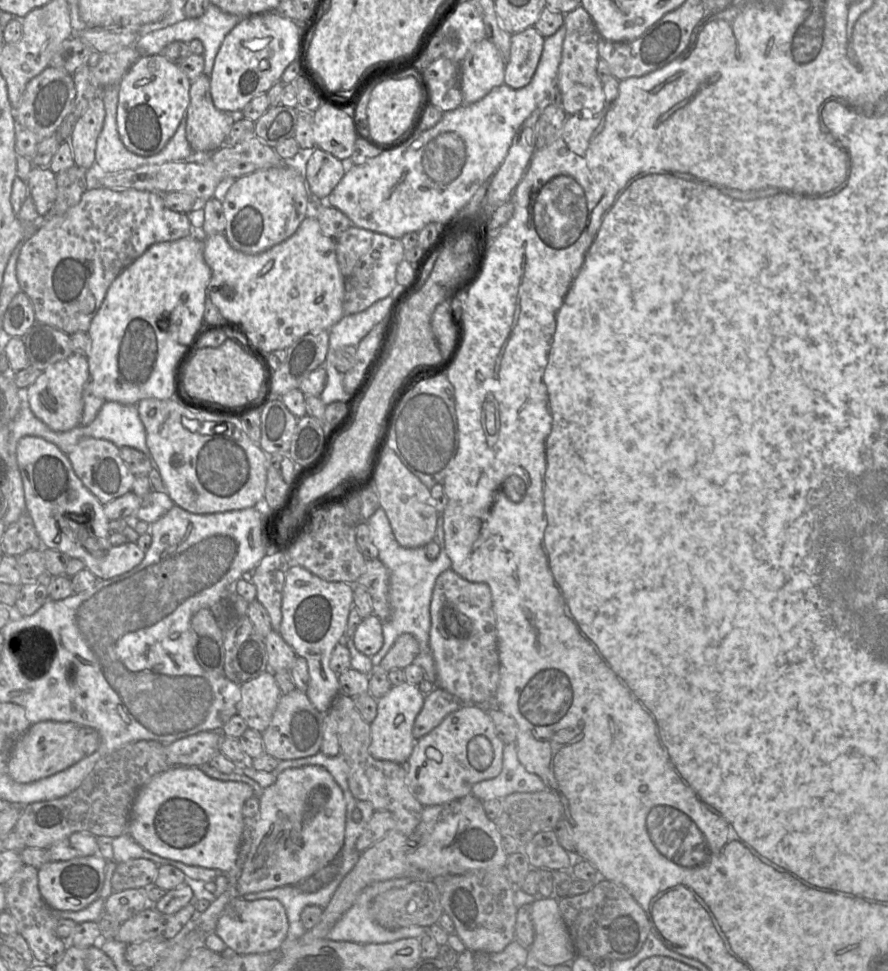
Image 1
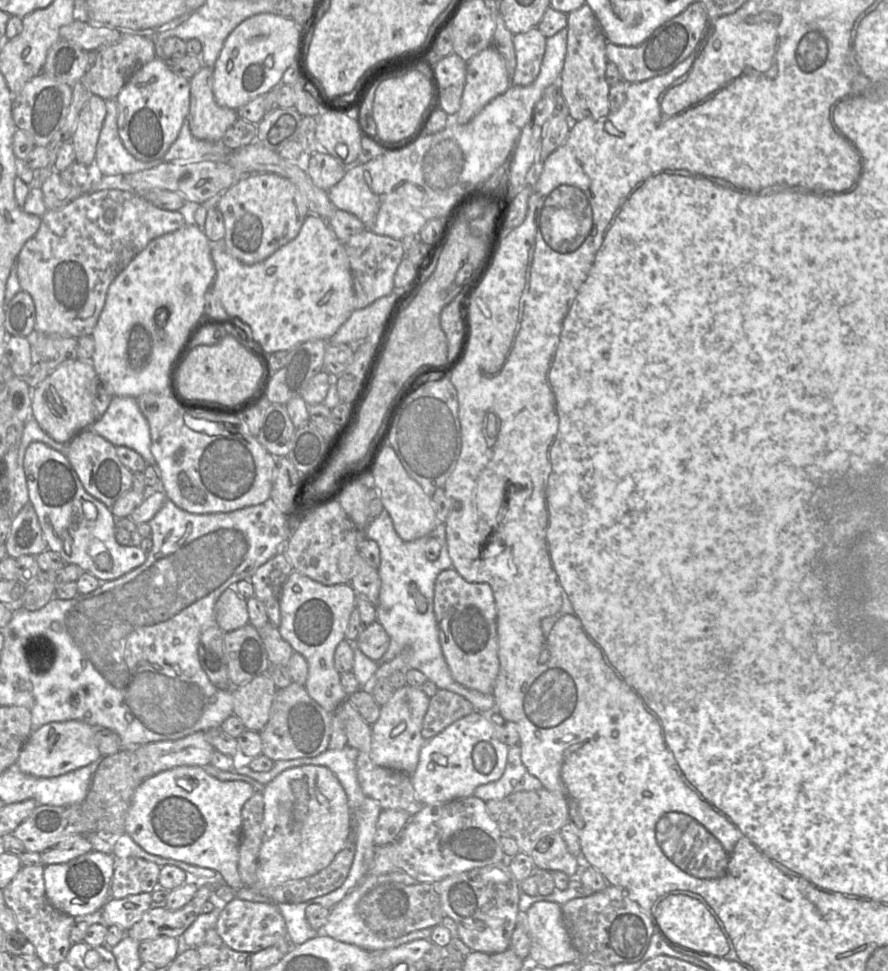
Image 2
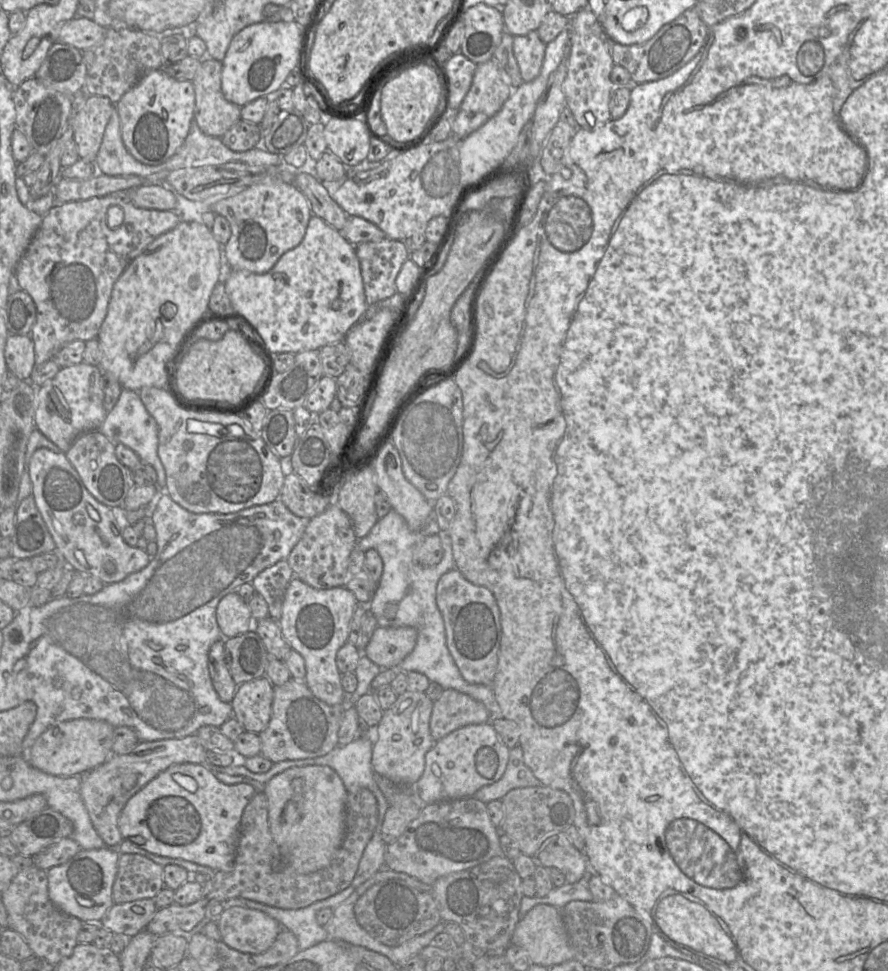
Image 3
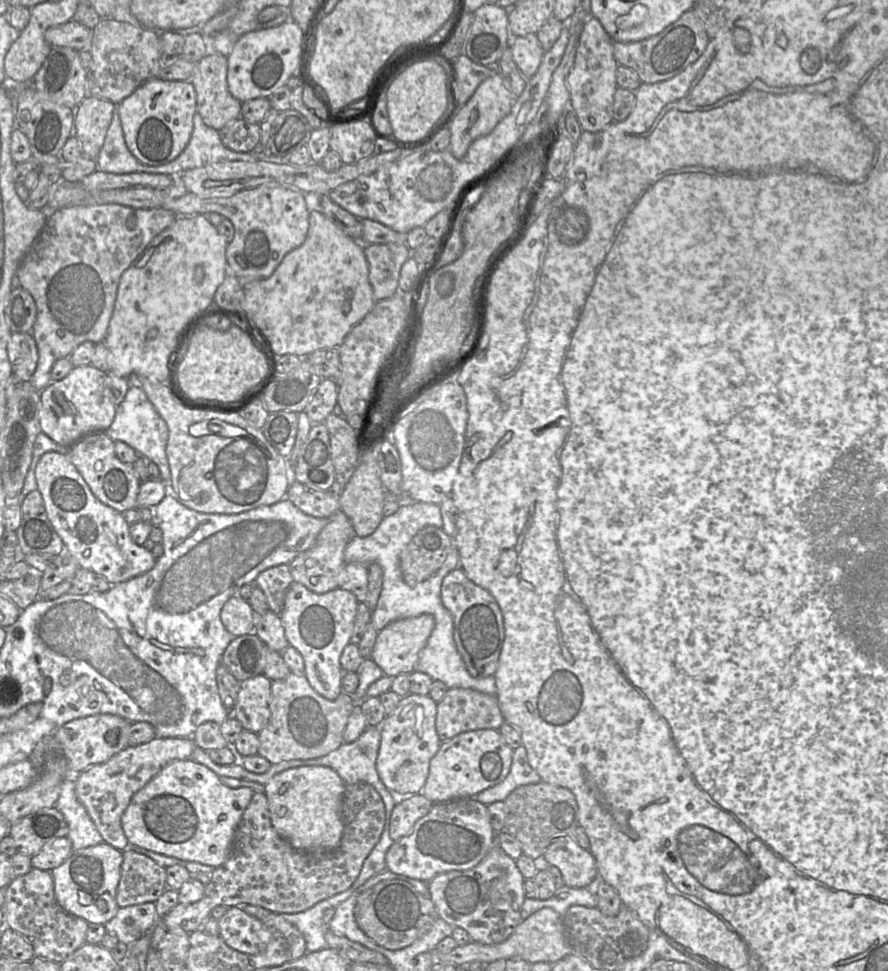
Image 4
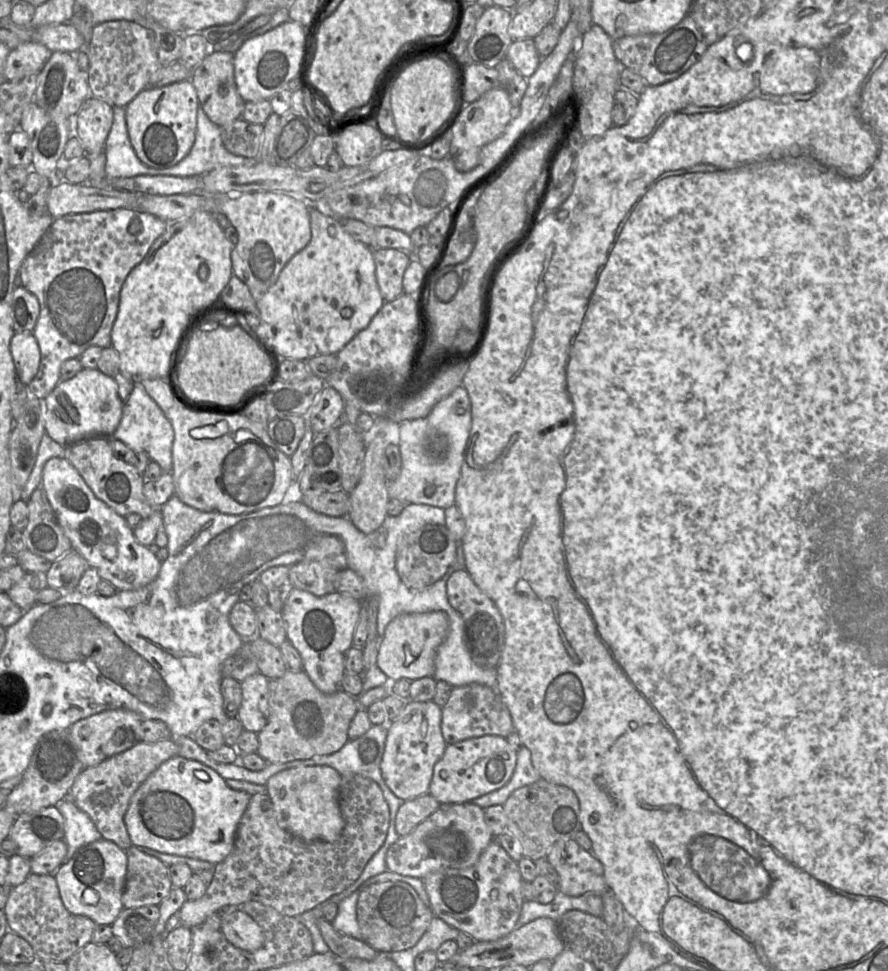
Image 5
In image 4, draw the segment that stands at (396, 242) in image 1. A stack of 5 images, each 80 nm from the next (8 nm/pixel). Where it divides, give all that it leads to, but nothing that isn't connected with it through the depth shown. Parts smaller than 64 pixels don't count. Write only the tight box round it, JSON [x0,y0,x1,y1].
[363,243,412,300]

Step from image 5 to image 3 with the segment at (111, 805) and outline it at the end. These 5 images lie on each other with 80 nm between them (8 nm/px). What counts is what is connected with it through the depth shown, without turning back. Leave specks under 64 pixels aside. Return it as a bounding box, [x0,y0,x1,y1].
[80,734,207,848]

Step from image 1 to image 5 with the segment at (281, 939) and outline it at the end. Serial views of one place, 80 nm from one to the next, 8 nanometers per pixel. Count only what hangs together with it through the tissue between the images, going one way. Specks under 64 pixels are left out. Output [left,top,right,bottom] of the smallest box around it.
[220,909,265,952]

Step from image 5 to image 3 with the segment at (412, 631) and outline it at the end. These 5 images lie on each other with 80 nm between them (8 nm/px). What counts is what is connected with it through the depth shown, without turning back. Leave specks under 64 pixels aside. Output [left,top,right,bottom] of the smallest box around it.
[363,627,417,669]

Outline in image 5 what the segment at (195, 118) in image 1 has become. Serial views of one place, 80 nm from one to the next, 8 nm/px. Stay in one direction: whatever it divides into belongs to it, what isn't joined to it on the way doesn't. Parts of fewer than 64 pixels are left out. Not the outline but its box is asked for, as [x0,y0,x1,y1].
[191,50,245,127]

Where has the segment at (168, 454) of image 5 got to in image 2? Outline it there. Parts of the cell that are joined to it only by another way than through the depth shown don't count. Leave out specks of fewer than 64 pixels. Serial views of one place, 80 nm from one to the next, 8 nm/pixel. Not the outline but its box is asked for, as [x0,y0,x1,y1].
[90,396,160,478]

